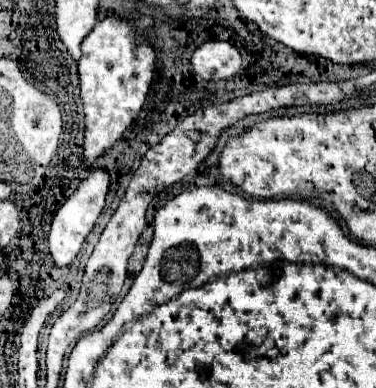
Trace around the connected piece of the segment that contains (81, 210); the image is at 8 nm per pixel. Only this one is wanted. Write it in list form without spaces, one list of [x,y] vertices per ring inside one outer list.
[[[91,169],[91,175],[85,181],[79,183],[77,191],[55,213],[55,217],[51,221],[51,231],[49,231],[49,253],[51,253],[53,263],[57,267],[67,267],[77,257],[85,237],[89,235],[89,231],[93,229],[97,217],[103,211],[107,191],[109,191],[109,173],[103,171],[103,169]]]

